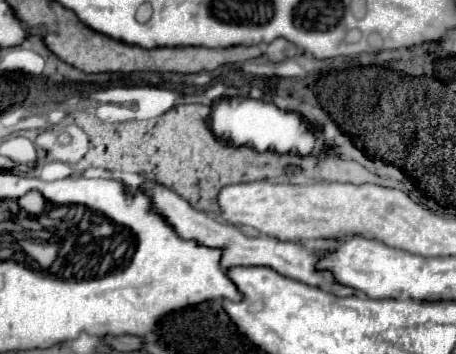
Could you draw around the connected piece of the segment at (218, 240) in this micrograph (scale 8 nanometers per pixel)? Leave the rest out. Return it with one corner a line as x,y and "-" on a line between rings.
141,183
137,187
131,187
131,185
125,185
125,193
131,195
133,191
141,189
149,199
151,199
151,209
157,213
157,215
163,215
163,219
173,227
173,231
181,237
181,239
187,239
187,241
197,241
199,245
205,245
205,247
213,247
213,249
221,249
221,261
219,261
219,267
221,269
229,269
229,267
239,267
239,265
263,265
263,267
271,267
275,269
277,273
285,275
285,277
291,277
291,279
297,279
301,283
307,283
311,287
323,287
323,289
329,289
333,291
335,295
353,295
355,291
349,289
349,287
343,287
343,285
337,285
331,277
329,271
317,271
315,269
315,263
317,259
325,253
325,251
331,251
333,247
337,247
335,241
319,241
319,245
297,245
297,243
283,243
279,239
273,239
273,237
247,237
243,235
239,229
231,227
231,225
223,225
219,221
215,221
211,215
203,213
203,211
197,211
193,209
183,197
179,197
173,189
167,189
159,183
155,185
147,185
147,183

